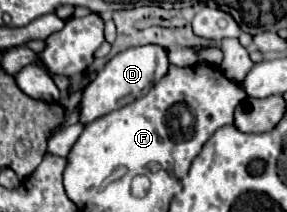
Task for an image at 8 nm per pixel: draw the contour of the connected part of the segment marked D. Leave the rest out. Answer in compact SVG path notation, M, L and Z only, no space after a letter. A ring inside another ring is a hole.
M135 46L125 52L119 52L85 88L81 122L83 124L93 122L113 110L131 104L135 98L141 98L143 94L147 94L151 86L155 86L163 78L163 74L167 74L167 70L169 70L169 58L167 58L167 50L161 46Z

